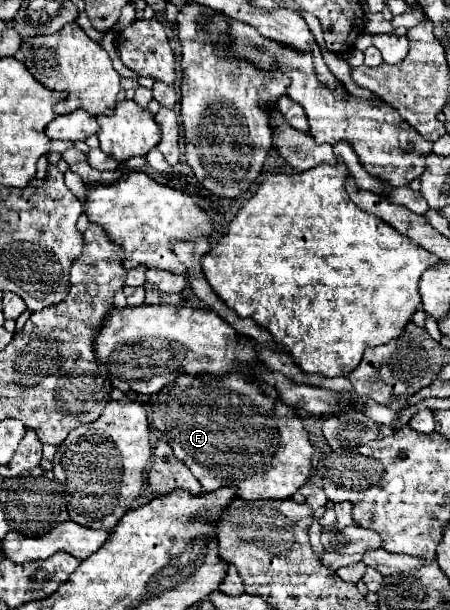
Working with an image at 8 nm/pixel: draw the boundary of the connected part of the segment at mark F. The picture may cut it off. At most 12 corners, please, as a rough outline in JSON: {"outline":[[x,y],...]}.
{"outline":[[246,376],[140,400],[204,492],[292,498],[312,472],[294,408]]}

